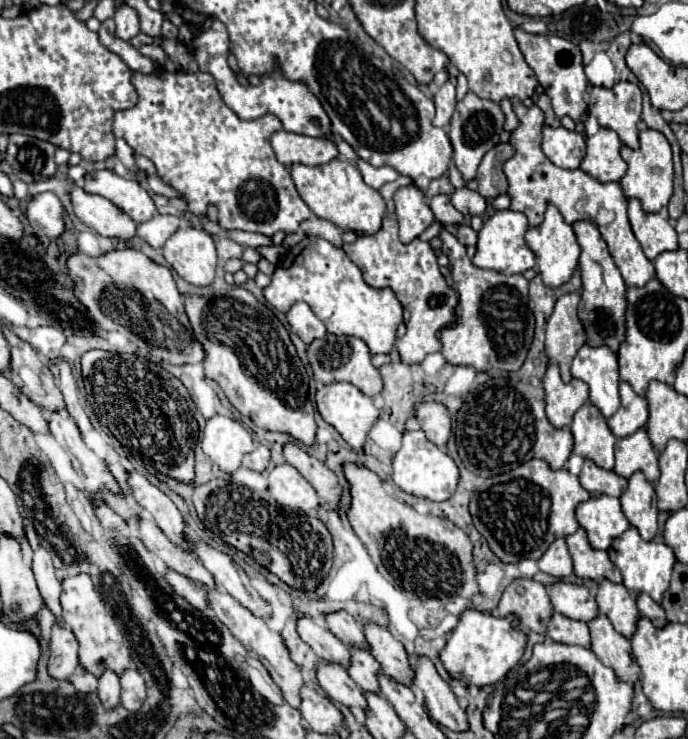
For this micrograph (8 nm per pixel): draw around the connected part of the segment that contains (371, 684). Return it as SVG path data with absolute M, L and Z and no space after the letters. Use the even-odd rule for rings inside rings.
M352 647L352 665L348 667L348 675L366 691L366 693L380 693L380 685L378 685L378 661L362 649Z

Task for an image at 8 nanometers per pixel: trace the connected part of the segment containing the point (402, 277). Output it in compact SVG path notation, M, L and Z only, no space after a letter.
M386 217L378 233L360 235L354 243L344 245L344 253L362 271L362 277L370 287L392 289L402 307L410 311L408 329L398 339L402 363L422 363L426 355L440 351L440 331L454 321L458 295L442 277L430 243L420 239L414 239L408 245L400 243L396 219Z

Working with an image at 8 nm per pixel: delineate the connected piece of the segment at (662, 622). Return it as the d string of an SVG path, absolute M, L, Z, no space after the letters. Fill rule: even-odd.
M638 595L636 603L638 603L642 615L648 617L654 623L654 627L666 627L668 619L666 619L666 615L664 615L664 611L662 611L662 607L658 603L654 603L648 595Z

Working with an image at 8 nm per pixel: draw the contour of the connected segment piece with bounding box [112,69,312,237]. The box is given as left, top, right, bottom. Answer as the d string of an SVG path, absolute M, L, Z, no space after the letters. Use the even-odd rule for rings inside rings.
M156 69L150 75L134 73L132 85L138 91L138 105L126 111L118 111L114 117L114 135L124 139L136 153L148 157L158 177L174 187L180 197L186 201L184 217L194 225L202 227L202 217L210 205L218 209L218 225L224 231L240 229L252 231L272 237L278 231L296 233L304 219L312 217L310 207L300 199L288 169L278 163L272 147L270 137L272 133L282 129L282 123L276 115L264 115L254 121L242 121L236 113L222 101L214 77L210 73L168 73L166 69Z

